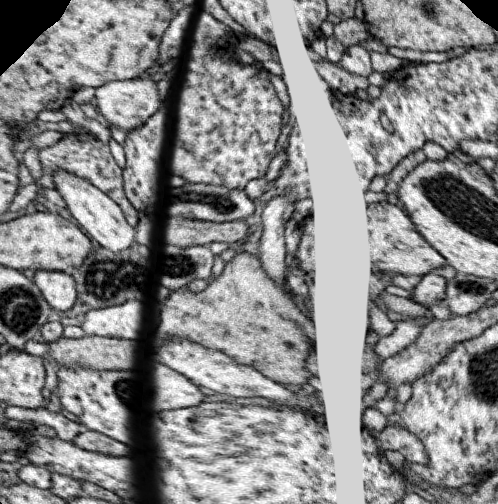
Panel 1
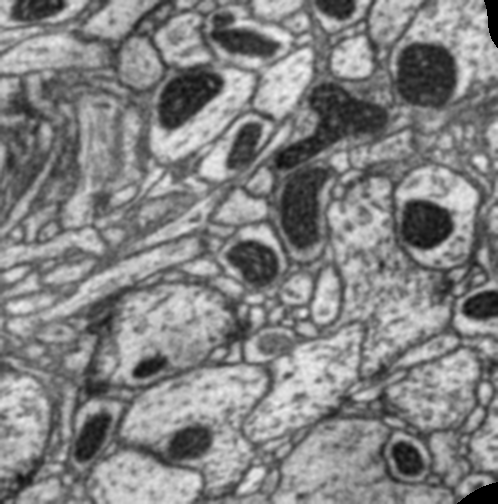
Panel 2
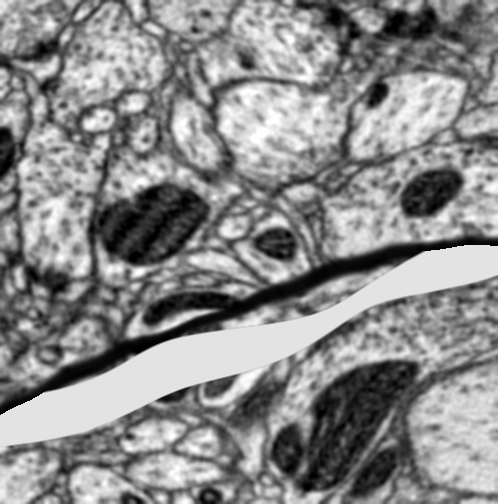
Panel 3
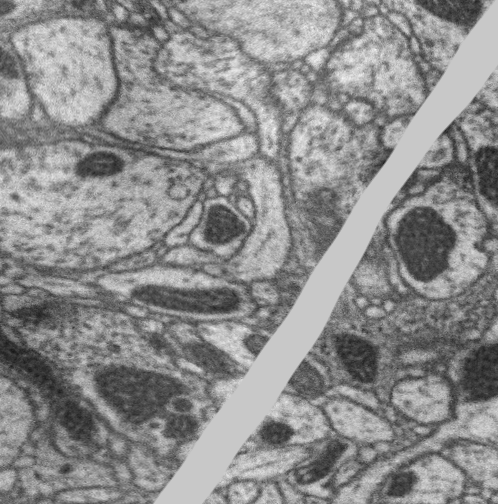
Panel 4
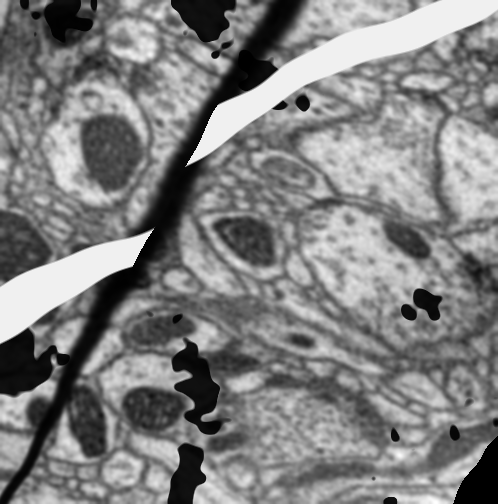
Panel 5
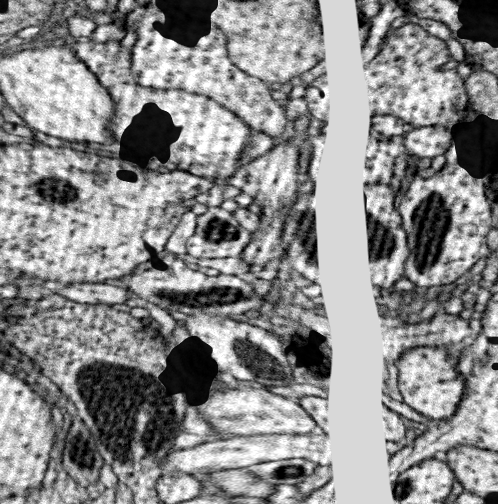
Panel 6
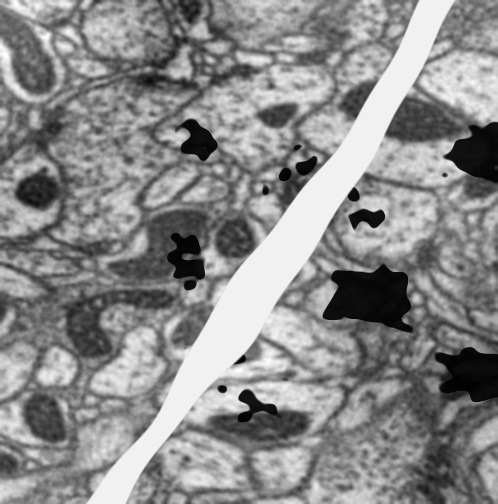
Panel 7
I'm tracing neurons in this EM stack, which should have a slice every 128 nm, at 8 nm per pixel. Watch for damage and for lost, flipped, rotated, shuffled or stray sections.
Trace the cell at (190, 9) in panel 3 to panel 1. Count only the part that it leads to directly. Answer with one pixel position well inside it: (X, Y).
(454, 9)

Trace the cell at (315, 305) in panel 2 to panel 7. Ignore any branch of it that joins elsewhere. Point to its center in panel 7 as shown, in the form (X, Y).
(164, 190)

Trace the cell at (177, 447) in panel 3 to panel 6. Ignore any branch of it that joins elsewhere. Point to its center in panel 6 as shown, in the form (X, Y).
(255, 412)

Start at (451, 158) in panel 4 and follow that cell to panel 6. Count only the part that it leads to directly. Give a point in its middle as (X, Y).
(432, 141)

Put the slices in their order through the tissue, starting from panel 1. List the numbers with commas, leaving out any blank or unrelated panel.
1, 7, 2, 5, 4, 6, 3

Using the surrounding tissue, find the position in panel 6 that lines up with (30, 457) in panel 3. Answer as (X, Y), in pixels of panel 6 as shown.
(482, 461)

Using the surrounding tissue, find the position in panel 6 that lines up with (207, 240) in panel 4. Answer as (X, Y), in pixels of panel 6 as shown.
(204, 247)

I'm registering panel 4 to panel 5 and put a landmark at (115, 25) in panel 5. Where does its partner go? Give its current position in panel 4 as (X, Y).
(462, 146)

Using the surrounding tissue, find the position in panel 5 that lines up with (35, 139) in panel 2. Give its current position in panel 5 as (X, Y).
(320, 483)

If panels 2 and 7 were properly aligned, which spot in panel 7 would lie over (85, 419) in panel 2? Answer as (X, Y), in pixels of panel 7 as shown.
(496, 190)

